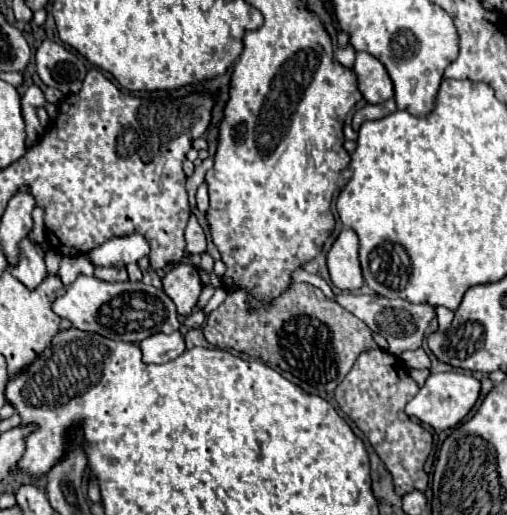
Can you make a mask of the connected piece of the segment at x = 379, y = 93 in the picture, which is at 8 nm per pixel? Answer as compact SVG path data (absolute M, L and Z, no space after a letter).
M358 52L352 70L358 78L358 90L368 104L382 104L394 96L392 82L384 66L370 54Z

